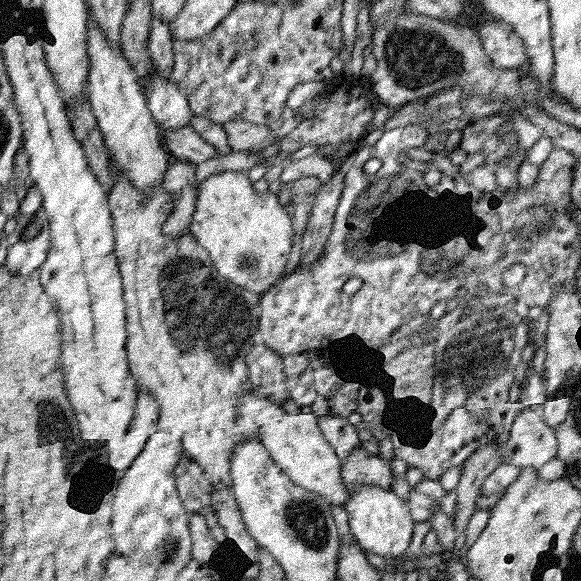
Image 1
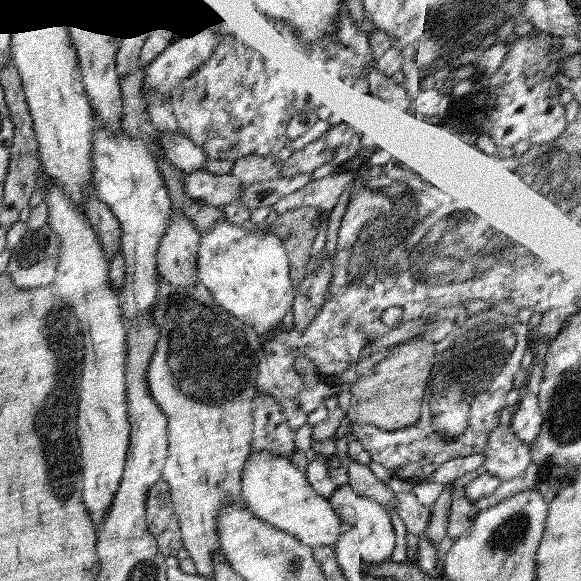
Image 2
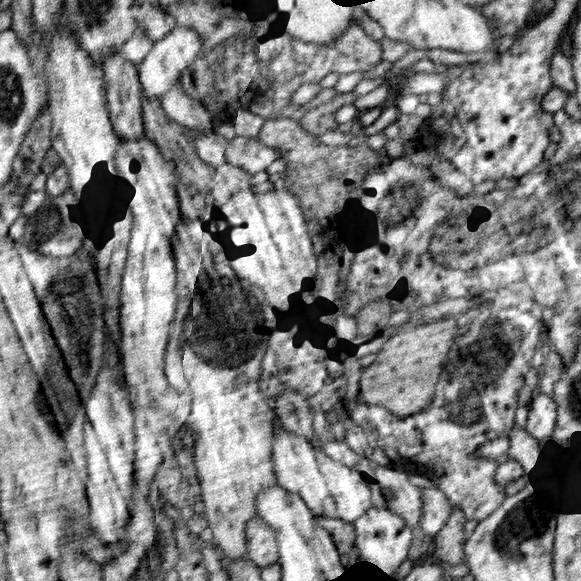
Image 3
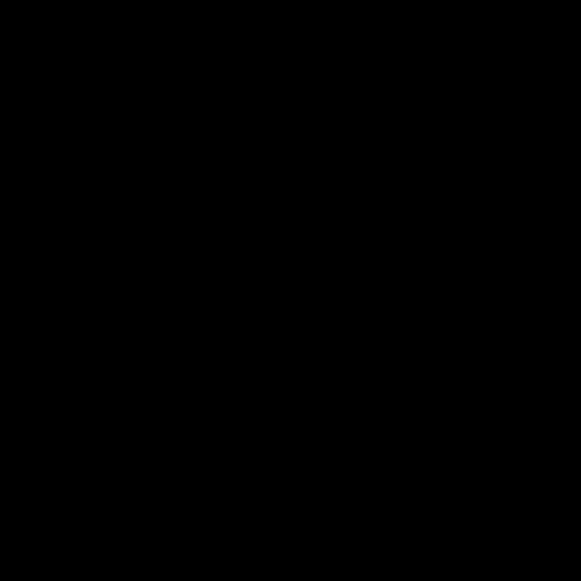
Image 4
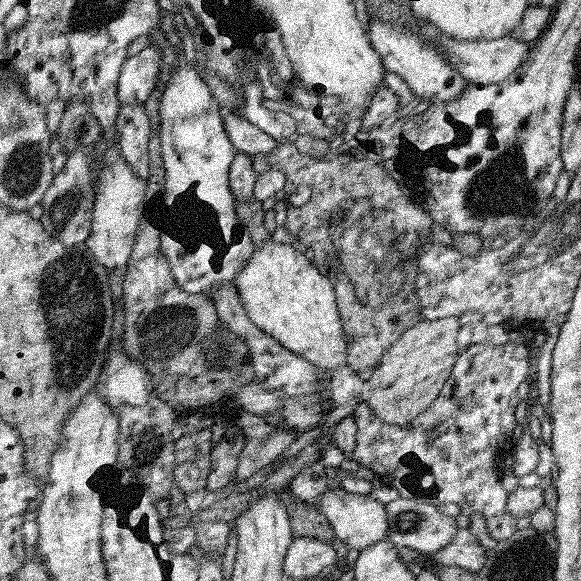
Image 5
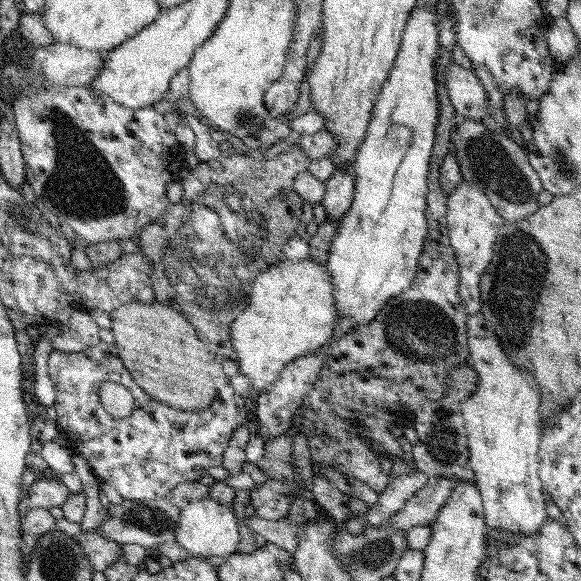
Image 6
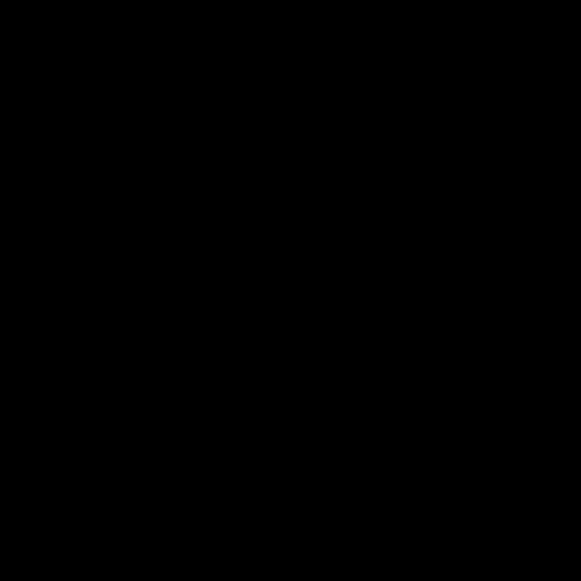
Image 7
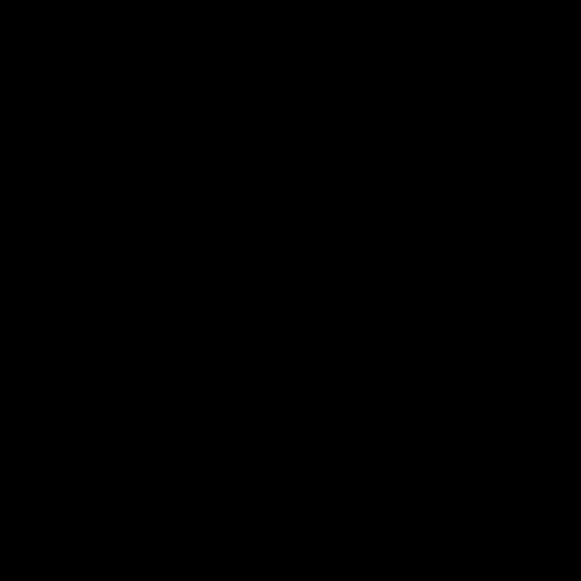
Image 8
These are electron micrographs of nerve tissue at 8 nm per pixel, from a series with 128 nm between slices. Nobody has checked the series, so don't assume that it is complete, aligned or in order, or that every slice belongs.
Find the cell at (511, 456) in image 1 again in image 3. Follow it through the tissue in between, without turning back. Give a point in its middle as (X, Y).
(524, 448)

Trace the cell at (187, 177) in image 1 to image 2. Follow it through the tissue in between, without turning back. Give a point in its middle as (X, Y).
(177, 257)

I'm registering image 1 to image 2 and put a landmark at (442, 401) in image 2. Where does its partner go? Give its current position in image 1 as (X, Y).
(444, 399)

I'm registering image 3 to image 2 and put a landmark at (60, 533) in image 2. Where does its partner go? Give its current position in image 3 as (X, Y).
(66, 519)

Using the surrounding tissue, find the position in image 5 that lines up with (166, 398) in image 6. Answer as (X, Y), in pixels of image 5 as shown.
(415, 408)

